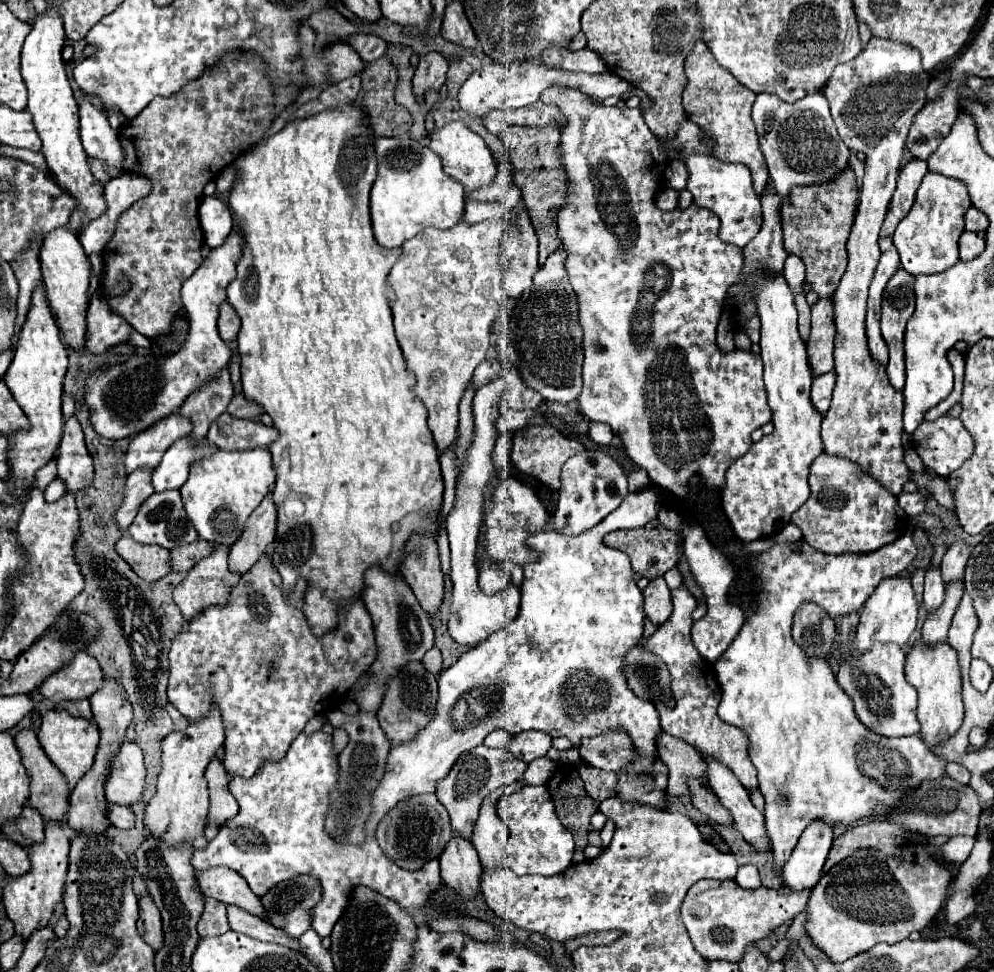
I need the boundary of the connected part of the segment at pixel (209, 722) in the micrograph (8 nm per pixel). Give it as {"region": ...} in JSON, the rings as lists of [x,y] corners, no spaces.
{"region":[[[217,705],[209,707],[209,713],[199,721],[189,721],[185,729],[173,731],[161,743],[161,771],[157,779],[157,791],[145,807],[145,827],[153,835],[159,835],[165,843],[177,845],[181,841],[193,841],[203,835],[205,815],[209,809],[205,769],[217,751],[225,743],[223,721]]]}

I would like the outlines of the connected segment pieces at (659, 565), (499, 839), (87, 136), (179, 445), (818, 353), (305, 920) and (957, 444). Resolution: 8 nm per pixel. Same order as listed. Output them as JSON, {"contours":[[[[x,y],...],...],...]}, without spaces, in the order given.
{"contours":[[[[657,519],[649,521],[647,525],[643,525],[641,529],[629,529],[629,531],[613,531],[609,535],[603,537],[603,543],[611,549],[619,549],[623,553],[629,555],[633,571],[639,573],[645,579],[655,579],[659,575],[663,575],[665,571],[673,569],[677,565],[679,559],[679,537],[673,531],[667,531]]],[[[485,799],[471,837],[483,867],[503,865],[503,849],[507,837],[509,837],[509,829],[499,819],[497,799]]],[[[81,89],[73,91],[73,95],[79,105],[79,129],[83,149],[87,151],[87,155],[103,159],[111,171],[111,177],[123,175],[123,151],[119,145],[119,133],[111,129],[107,115],[99,111]]],[[[181,437],[179,441],[175,441],[165,451],[161,463],[153,471],[151,485],[155,493],[167,489],[179,489],[189,475],[189,465],[193,463],[193,459],[199,459],[203,455],[201,449],[205,449],[207,445],[209,445],[207,441],[193,443],[189,437]]],[[[817,299],[817,303],[811,307],[811,337],[807,343],[813,375],[833,369],[833,339],[835,317],[831,315],[831,299]]],[[[307,875],[281,881],[269,889],[261,903],[265,907],[265,921],[299,939],[311,927],[311,907],[321,899],[319,881]]],[[[941,415],[935,421],[919,423],[919,427],[911,433],[911,445],[927,469],[931,469],[937,475],[951,475],[951,471],[959,469],[961,463],[965,463],[971,457],[975,443],[959,417]]]]}

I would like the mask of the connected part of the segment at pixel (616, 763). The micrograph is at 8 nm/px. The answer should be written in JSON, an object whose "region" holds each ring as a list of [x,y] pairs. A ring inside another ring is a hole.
{"region":[[[605,731],[597,737],[587,737],[579,745],[581,759],[597,769],[619,771],[635,759],[635,747],[629,735],[623,731]]]}

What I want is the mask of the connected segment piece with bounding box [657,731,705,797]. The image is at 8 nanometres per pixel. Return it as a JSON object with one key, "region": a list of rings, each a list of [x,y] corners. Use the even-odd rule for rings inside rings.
{"region":[[[663,731],[659,733],[657,747],[659,747],[659,759],[663,759],[663,763],[669,769],[669,787],[667,787],[669,797],[689,795],[689,789],[685,785],[685,777],[689,775],[697,777],[699,781],[705,781],[705,763],[699,751],[695,751],[695,747]]]}

